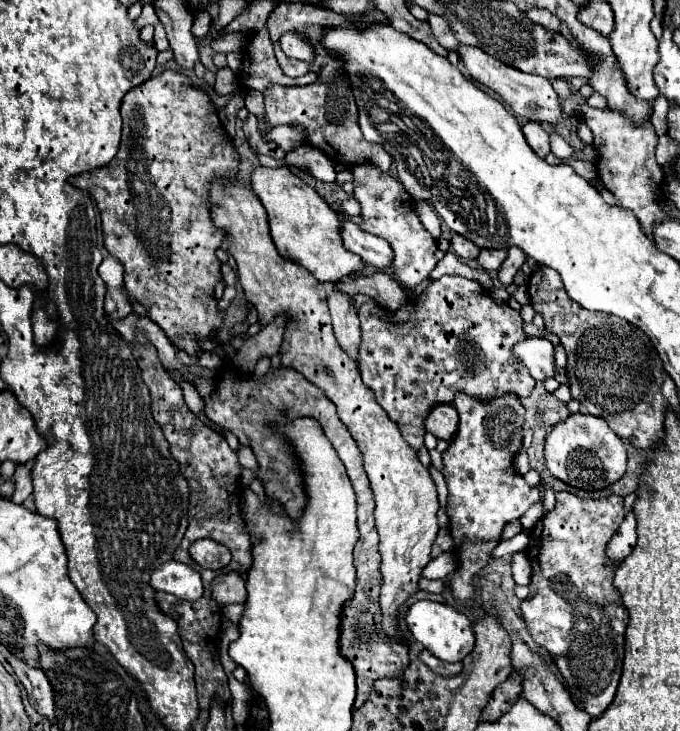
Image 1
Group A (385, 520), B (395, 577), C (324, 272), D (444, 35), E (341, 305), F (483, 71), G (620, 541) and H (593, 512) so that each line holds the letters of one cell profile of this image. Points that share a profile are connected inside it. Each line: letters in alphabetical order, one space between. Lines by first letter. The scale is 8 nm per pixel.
A B
C
D
E
F
G
H

